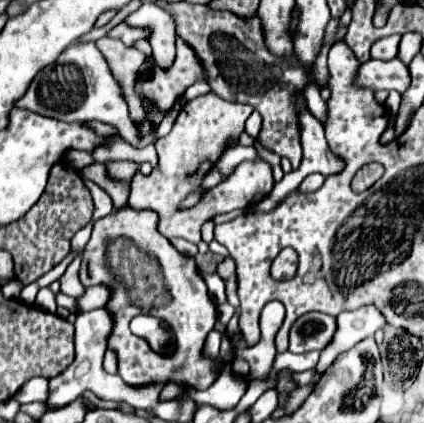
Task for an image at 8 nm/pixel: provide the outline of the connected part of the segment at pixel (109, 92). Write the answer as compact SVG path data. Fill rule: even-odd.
M77 43L77 45L71 45L67 51L63 51L63 55L59 55L59 59L51 67L45 67L43 71L39 71L39 75L33 79L31 87L27 89L27 95L19 99L17 107L23 107L59 121L67 121L67 123L83 123L83 121L95 119L95 121L113 125L123 139L127 139L129 144L138 149L168 135L177 118L177 115L166 114L157 132L140 137L135 123L129 117L129 109L125 99L121 97L119 85L105 57L95 47L95 43Z

